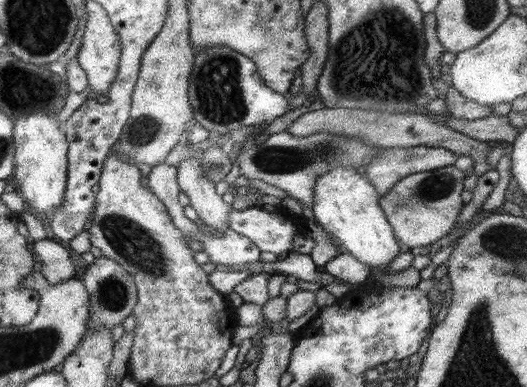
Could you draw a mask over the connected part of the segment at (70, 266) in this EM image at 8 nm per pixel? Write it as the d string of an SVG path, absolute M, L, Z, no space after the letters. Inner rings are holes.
M52 239L35 240L31 243L31 249L39 262L46 281L54 286L74 279L75 261L64 244Z

